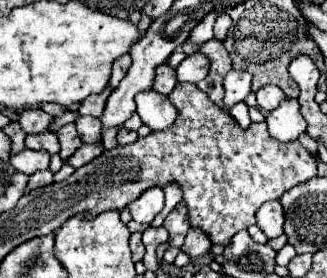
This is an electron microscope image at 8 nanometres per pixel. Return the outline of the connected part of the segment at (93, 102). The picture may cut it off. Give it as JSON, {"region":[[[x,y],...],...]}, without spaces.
{"region":[[[107,87],[101,95],[91,95],[87,97],[85,101],[81,101],[77,113],[79,115],[91,115],[91,117],[101,117],[103,115],[103,107],[105,107],[105,101],[107,97],[111,95],[111,87]]]}

